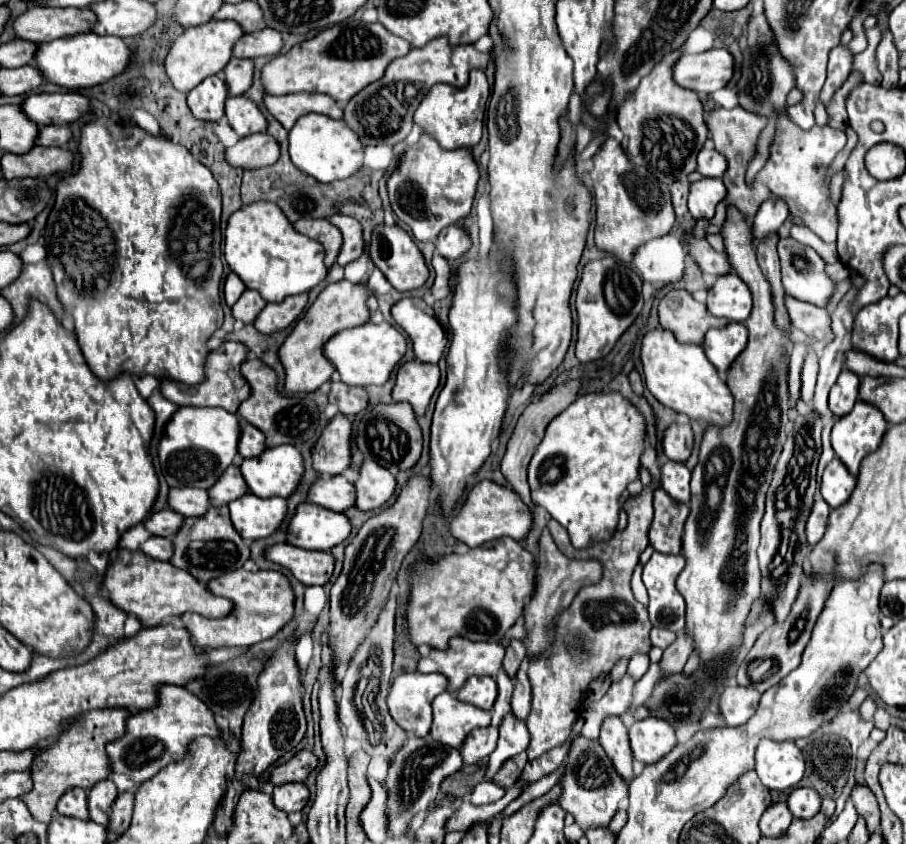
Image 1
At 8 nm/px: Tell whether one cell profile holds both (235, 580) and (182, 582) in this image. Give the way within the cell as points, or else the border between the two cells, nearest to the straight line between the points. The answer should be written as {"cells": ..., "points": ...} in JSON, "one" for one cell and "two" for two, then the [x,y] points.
{"cells":"two","points":[[179,620],[187,612],[202,615],[205,618],[224,618],[230,615],[233,611],[233,603],[225,597],[214,595],[207,584]]}

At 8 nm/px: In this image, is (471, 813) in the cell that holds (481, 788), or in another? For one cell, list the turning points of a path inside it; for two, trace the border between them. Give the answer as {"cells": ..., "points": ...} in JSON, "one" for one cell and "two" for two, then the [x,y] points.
{"cells":"two","points":[[468,799],[472,805],[489,805],[494,803],[494,801],[502,799],[505,795],[505,790]]}

